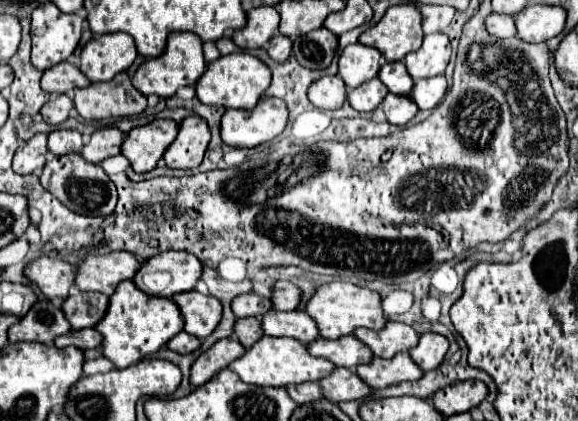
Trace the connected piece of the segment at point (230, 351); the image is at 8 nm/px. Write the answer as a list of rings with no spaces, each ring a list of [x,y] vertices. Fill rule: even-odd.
[[[224,338],[220,342],[216,342],[208,352],[204,352],[192,366],[192,374],[190,374],[190,382],[194,388],[204,386],[206,382],[210,382],[220,370],[228,368],[234,360],[238,360],[246,350],[242,348],[242,344],[236,338]]]

